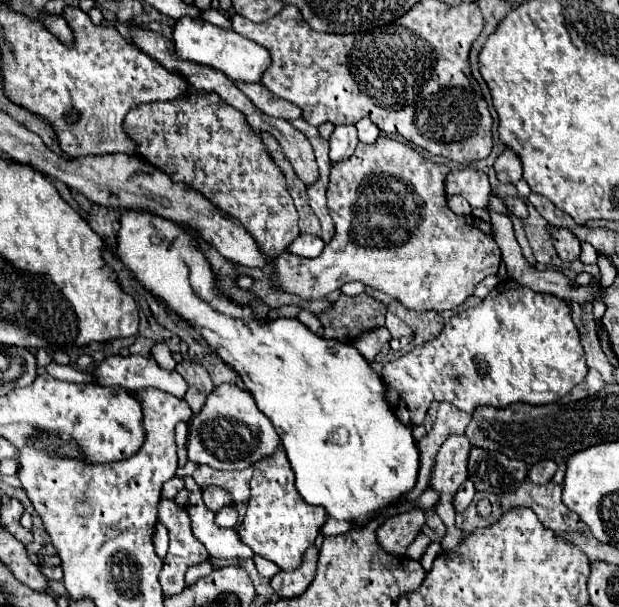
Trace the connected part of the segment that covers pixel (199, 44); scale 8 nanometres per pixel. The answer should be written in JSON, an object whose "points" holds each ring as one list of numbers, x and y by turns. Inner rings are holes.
{"points":[[181,17,175,23,175,27,173,27,173,45,175,45,179,57,183,57,187,61,201,63,201,65,209,65,213,69,219,69,231,81,257,83,257,81,261,81,263,71,271,63,271,55,267,53,267,49,263,49,255,41,249,41,249,39,241,37,233,29,215,27,215,25,199,19,199,17]]}

